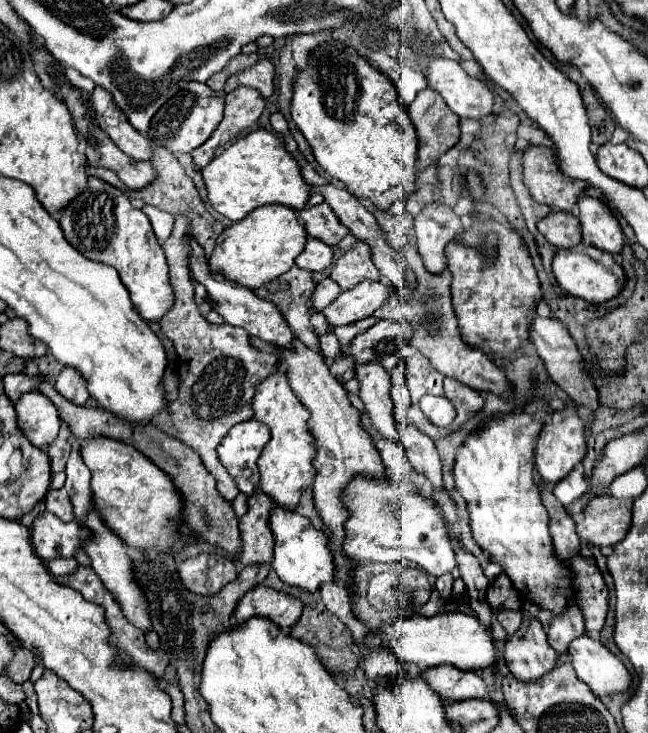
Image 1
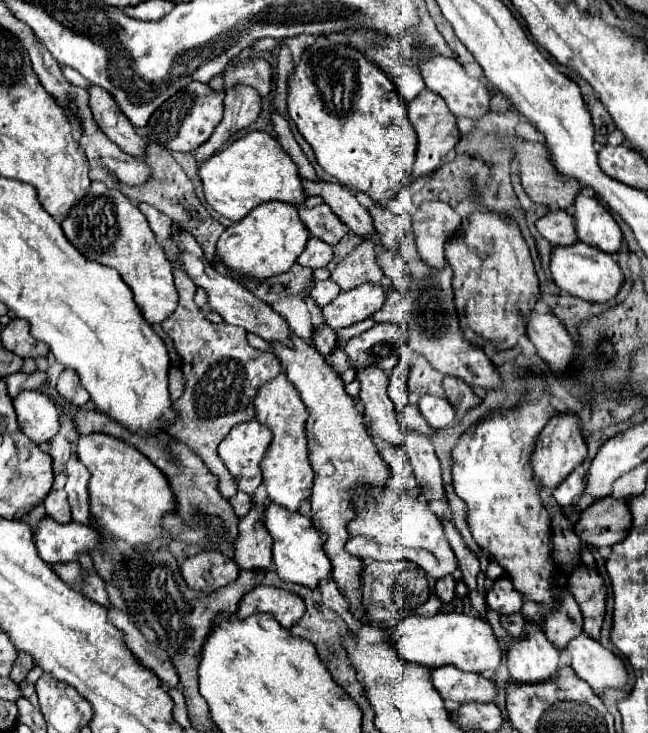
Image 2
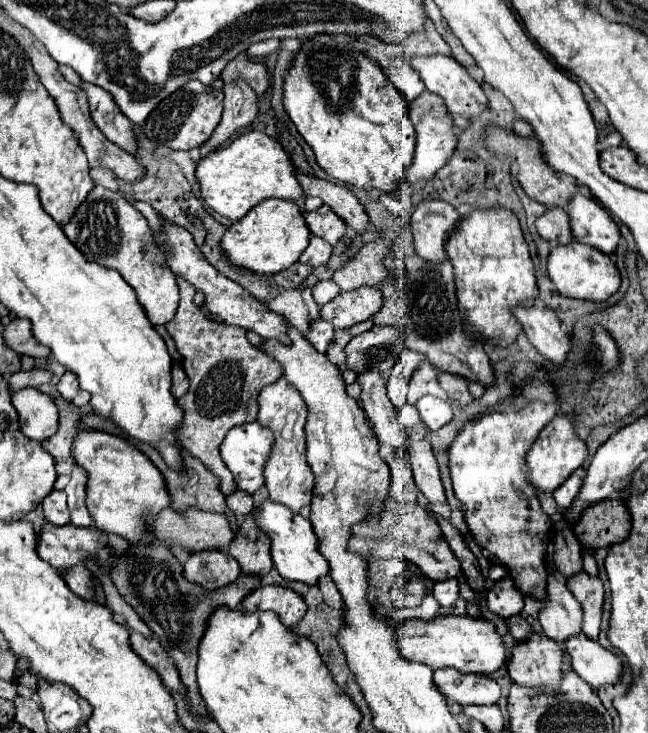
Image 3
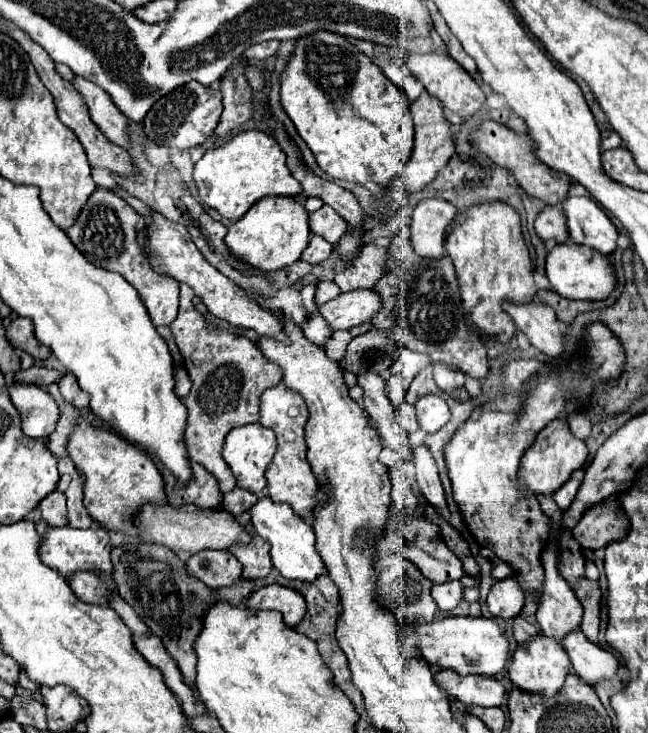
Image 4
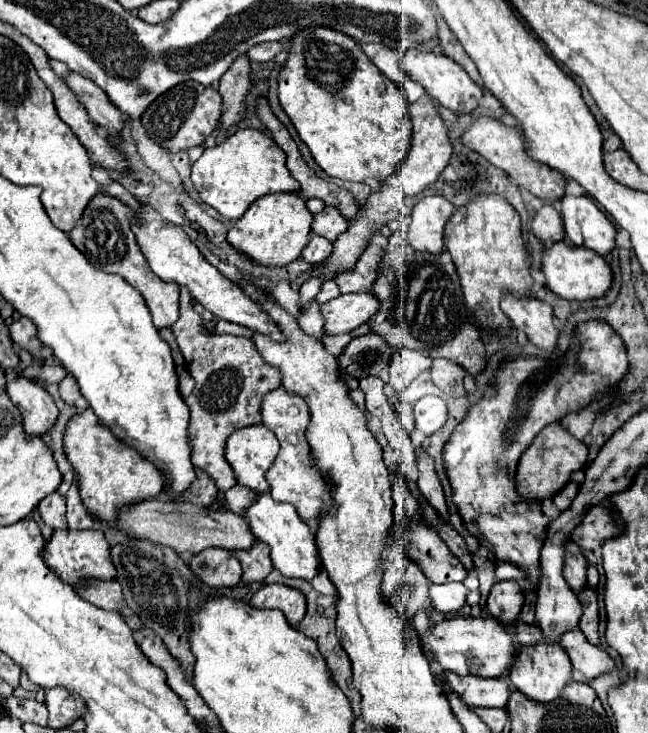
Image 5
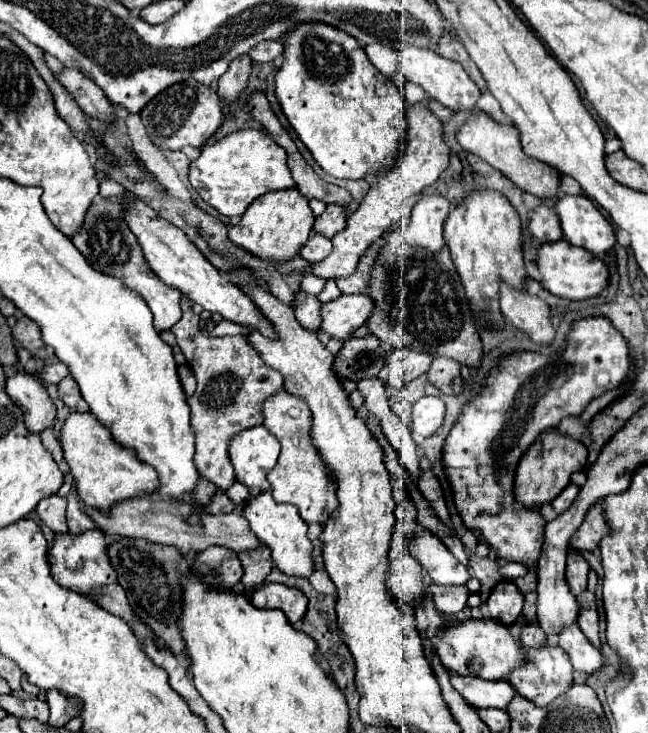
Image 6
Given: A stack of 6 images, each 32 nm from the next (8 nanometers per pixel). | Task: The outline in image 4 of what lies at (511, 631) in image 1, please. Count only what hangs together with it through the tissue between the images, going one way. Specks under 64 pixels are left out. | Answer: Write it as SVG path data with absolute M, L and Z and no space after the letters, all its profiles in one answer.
M522 616L512 620L512 630L514 630L514 638L518 644L528 644L538 636L538 630L534 628L534 624L526 622Z

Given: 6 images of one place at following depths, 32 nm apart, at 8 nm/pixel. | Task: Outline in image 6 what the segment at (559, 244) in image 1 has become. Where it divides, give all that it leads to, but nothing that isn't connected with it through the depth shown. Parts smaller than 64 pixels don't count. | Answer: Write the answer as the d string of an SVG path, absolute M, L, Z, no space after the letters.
M538 206L536 210L530 212L526 230L540 242L552 242L552 240L562 238L560 224L556 220L556 212L552 212L552 208L548 206Z

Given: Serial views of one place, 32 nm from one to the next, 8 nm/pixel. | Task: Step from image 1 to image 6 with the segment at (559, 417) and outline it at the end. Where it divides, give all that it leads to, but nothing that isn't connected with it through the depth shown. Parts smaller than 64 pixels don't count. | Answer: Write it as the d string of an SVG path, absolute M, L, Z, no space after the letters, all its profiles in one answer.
M548 430L536 438L532 448L522 456L518 470L516 470L516 480L514 480L514 498L518 504L524 508L542 508L546 502L552 502L568 484L570 476L576 470L584 470L588 458L588 450L582 442L560 434L558 430Z

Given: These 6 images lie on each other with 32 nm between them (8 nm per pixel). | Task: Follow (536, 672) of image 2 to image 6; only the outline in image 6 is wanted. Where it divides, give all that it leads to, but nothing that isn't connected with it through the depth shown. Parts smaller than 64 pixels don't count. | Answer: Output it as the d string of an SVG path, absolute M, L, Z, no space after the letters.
M556 646L540 648L540 652L530 648L528 654L528 668L516 672L510 684L532 704L548 706L574 684L572 664Z

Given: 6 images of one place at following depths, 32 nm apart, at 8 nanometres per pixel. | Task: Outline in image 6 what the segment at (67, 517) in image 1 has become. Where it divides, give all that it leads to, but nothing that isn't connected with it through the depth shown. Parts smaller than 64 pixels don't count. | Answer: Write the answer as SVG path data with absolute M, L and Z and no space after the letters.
M52 494L44 498L38 508L36 508L40 520L54 532L54 534L66 534L66 500L60 498L58 494Z

